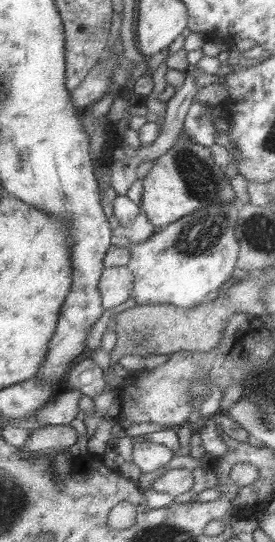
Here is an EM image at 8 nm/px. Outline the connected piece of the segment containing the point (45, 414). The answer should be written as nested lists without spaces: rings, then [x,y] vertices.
[[[65,388],[57,398],[43,409],[37,411],[30,420],[37,421],[42,425],[70,425],[73,420],[80,418],[81,399],[83,399],[81,390]]]

